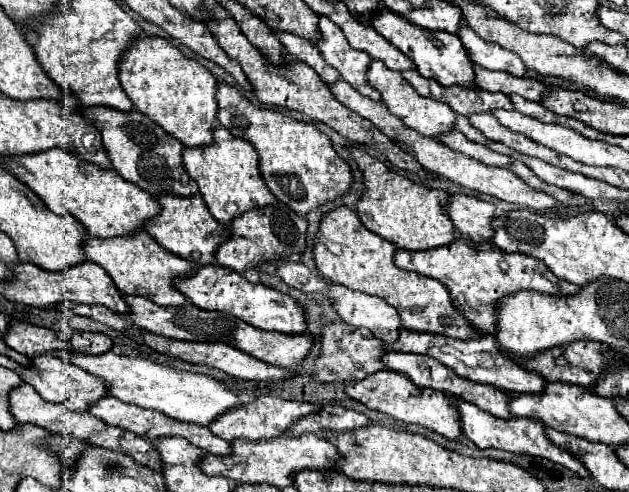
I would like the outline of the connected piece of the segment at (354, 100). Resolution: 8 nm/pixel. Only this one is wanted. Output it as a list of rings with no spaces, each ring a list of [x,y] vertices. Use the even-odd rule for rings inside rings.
[[[334,81],[334,83],[328,83],[330,91],[334,93],[334,97],[344,105],[348,107],[350,111],[358,113],[360,117],[368,119],[374,127],[378,127],[384,135],[390,137],[392,143],[396,143],[402,151],[410,153],[426,171],[430,173],[436,173],[436,175],[442,175],[462,187],[468,187],[472,191],[478,191],[478,193],[486,193],[486,195],[492,195],[496,199],[502,199],[502,201],[510,201],[510,203],[516,203],[520,207],[528,207],[528,209],[534,209],[534,211],[546,211],[546,209],[552,209],[556,205],[560,205],[558,201],[554,201],[554,197],[546,195],[546,193],[538,193],[536,189],[530,189],[524,181],[518,181],[518,177],[514,177],[514,173],[510,173],[508,169],[502,169],[502,167],[486,167],[482,165],[480,161],[474,161],[458,151],[452,151],[452,149],[446,149],[446,145],[434,141],[432,137],[422,137],[420,133],[414,133],[414,129],[406,129],[406,125],[402,125],[402,121],[398,121],[396,117],[390,117],[390,113],[386,113],[386,109],[382,109],[382,103],[378,101],[372,101],[364,95],[360,95],[352,85],[346,85],[346,81]]]

